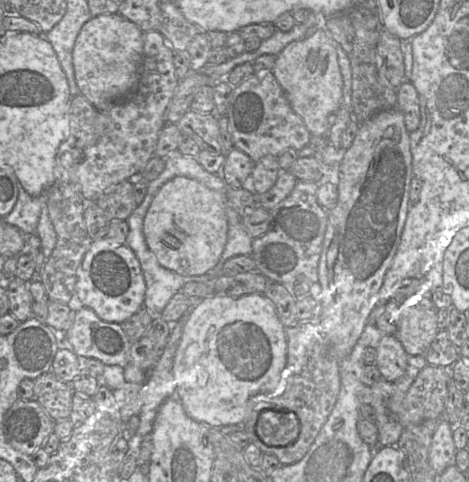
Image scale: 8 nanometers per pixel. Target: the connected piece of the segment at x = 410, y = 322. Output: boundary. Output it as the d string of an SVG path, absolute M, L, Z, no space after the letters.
M428 295L410 296L399 304L400 317L395 336L408 355L423 355L434 339L438 325L436 322L435 305Z

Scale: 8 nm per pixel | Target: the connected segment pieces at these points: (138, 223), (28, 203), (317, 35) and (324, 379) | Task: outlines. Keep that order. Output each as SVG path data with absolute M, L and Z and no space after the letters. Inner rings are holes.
M149 194L144 206L138 205L130 217L126 220L129 226L129 234L126 239L126 245L132 249L137 256L141 269L143 271L144 280L146 283L146 294L144 299L144 307L154 318L161 318L161 313L170 301L170 299L178 293L186 283L207 283L214 282L217 279L209 278L207 274L202 276L183 276L161 266L150 250L144 235L144 221L147 215L150 204L153 200L153 194Z
M19 185L17 201L12 211L2 219L18 228L24 235L36 234L42 208L45 205L45 194L33 197Z
M318 28L310 37L288 44L277 55L272 73L310 134L326 136L330 128L329 117L341 106L343 88L337 51L329 32Z
M318 321L299 322L286 328L287 363L281 380L272 392L256 393L247 400L244 429L249 433L249 441L262 451L274 455L280 464L288 465L300 461L314 442L321 427L333 409L340 390L339 361L331 352L323 337ZM287 409L294 412L300 423L299 435L287 446L267 446L257 435L255 425L258 416L267 411Z

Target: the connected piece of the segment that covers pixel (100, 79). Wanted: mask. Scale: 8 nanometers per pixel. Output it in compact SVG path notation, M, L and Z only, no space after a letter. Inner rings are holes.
M119 13L94 16L82 26L72 54L74 75L80 94L97 110L108 110L136 88L143 60L143 33Z

